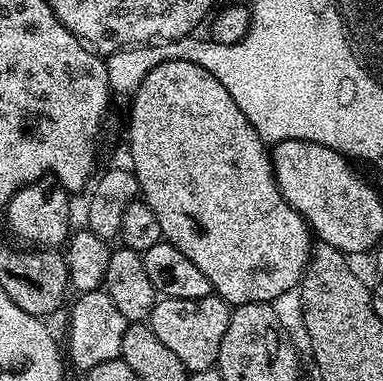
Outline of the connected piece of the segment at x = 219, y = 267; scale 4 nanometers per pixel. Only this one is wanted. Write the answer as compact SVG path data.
M170 60L158 64L158 68L154 68L146 75L136 93L131 95L130 102L132 102L132 111L128 114L128 154L132 157L130 169L140 185L139 197L147 202L158 220L163 241L178 248L182 256L191 260L206 275L206 280L210 280L215 297L224 299L229 307L235 308L255 302L272 304L277 301L275 298L280 298L291 290L293 293L299 287L300 277L304 275L308 256L314 245L314 235L304 218L297 210L290 208L290 204L282 196L272 171L269 147L264 139L258 136L250 120L246 120L242 108L234 104L230 92L226 92L226 88L222 88L222 84L218 84L218 80L214 80L214 76L206 72L206 68L186 60Z

